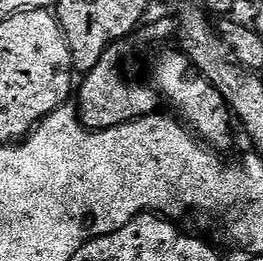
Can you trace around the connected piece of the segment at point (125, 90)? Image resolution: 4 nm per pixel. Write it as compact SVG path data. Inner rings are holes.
M127 37L110 44L94 69L84 73L79 80L74 106L80 124L87 131L114 129L118 125L133 123L135 119L155 115L161 110L161 96L149 84L148 88L136 80L136 47L132 41Z

